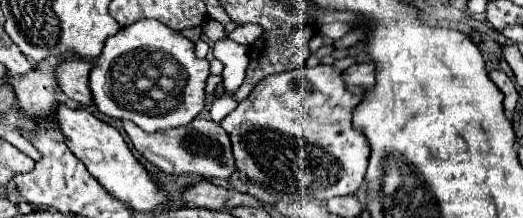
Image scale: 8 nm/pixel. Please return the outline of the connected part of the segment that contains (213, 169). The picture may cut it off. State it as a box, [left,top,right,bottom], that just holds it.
[123,119,237,179]

